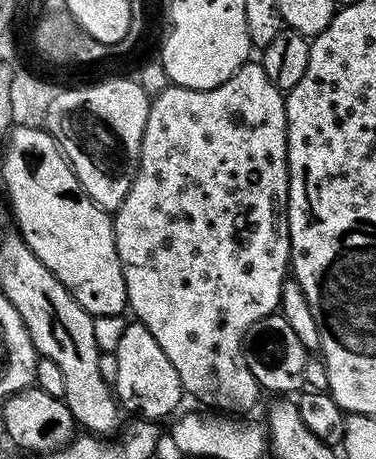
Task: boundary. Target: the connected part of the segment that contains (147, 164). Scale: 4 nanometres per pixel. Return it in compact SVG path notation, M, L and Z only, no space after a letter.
M249 63L244 65L237 71L233 77L226 79L226 83L222 83L213 89L187 89L181 85L169 84L168 89L164 89L160 94L151 98L148 106L148 118L146 119L146 131L142 135L142 155L140 156L140 172L137 173L132 189L126 195L126 199L120 206L114 210L112 217L112 230L114 231L114 239L116 240L116 250L118 251L118 259L122 263L122 275L126 279L126 295L128 296L127 308L132 309L132 313L139 324L146 327L146 331L150 331L150 335L154 335L154 339L158 339L158 347L162 347L162 351L166 351L166 359L170 359L170 363L174 363L174 371L178 371L178 379L182 383L185 394L196 401L201 401L201 406L207 407L212 411L223 411L228 415L244 415L247 409L252 409L256 405L256 400L262 394L262 388L256 381L254 375L247 365L244 358L245 337L251 331L252 325L258 323L263 317L275 314L280 307L280 296L282 295L282 287L290 273L290 258L292 256L292 244L290 243L290 235L288 234L288 116L286 115L286 97L278 88L274 87L274 83L270 83L270 75L266 75L263 64Z

